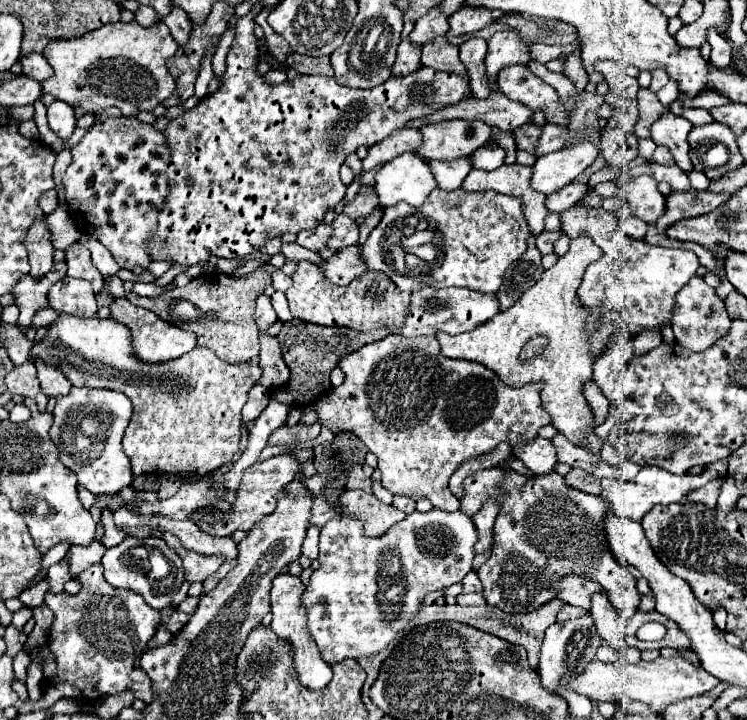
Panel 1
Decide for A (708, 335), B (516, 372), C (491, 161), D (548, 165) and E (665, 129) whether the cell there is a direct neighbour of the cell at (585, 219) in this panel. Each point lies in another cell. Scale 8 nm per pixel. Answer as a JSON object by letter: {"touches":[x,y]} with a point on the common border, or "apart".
{"A":{"touches":[675,298]},"B":{"touches":[579,286]},"C":"apart","D":"apart","E":"apart"}

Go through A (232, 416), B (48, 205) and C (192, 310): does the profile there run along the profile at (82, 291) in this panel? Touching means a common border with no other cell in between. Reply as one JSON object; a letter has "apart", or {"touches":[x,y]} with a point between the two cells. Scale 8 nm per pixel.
{"A":{"touches":[77,315]},"B":"apart","C":"apart"}

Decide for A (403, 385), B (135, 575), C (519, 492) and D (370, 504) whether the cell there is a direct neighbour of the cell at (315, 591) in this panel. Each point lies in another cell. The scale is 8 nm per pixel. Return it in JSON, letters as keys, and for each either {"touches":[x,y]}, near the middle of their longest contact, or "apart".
{"A":{"touches":[444,509]},"B":"apart","C":{"touches":[465,513]},"D":{"touches":[363,526]}}

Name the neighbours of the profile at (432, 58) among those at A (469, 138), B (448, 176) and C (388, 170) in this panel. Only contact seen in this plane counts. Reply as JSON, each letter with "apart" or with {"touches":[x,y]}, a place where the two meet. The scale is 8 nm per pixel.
{"A":"apart","B":"apart","C":"apart"}

